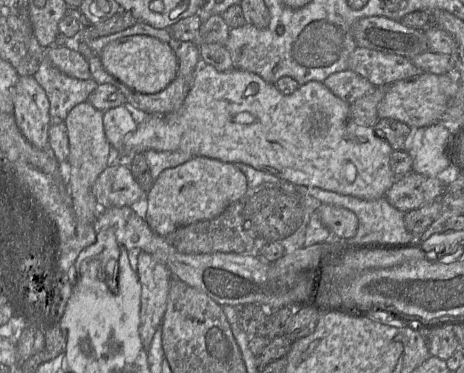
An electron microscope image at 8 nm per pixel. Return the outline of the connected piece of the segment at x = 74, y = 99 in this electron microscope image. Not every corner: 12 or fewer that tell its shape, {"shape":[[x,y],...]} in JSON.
{"shape":[[47,57],[33,77],[50,117],[65,121],[98,86],[58,70]]}

